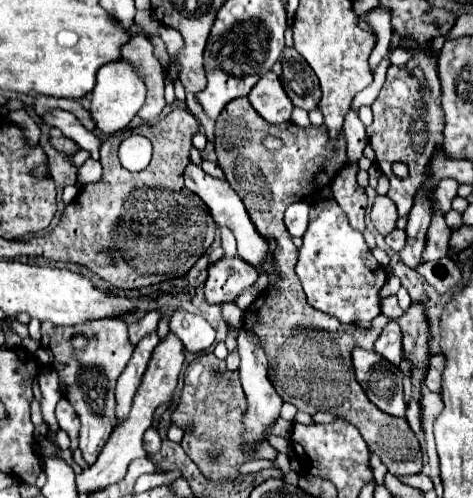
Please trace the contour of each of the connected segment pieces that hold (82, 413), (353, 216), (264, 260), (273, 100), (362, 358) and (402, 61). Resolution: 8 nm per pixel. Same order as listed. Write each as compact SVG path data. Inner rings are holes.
M96 319L92 323L78 323L76 327L58 327L50 321L44 321L40 345L48 351L50 365L58 371L62 395L66 395L80 419L82 427L78 435L78 447L84 455L84 461L96 459L106 439L110 437L110 431L116 427L114 387L134 351L128 341L126 323L120 319ZM76 333L82 333L90 339L90 345L82 351L74 351L70 347L70 337Z
M348 165L342 167L340 173L336 173L332 181L332 191L334 191L334 199L348 215L350 225L356 231L366 231L364 211L366 211L368 197L366 197L364 187L360 187L356 181L356 167L348 167Z
M192 163L184 171L184 181L186 181L186 187L192 193L196 193L208 205L208 209L210 209L212 219L216 221L216 225L218 227L226 225L234 233L234 237L238 241L238 255L240 255L240 259L244 259L246 263L250 263L254 269L260 269L262 273L266 273L268 275L268 287L266 289L276 291L276 287L280 285L280 273L276 271L274 253L268 249L268 241L256 231L256 227L254 227L252 219L248 217L248 211L246 211L244 203L242 203L242 199L238 197L238 193L226 181L218 181L218 179L210 177L208 173L204 173L200 167L196 167Z
M268 71L248 93L248 101L258 111L260 117L264 117L268 123L282 123L288 121L292 115L292 101L288 99L286 91L280 85L280 79L276 79L274 71Z
M360 347L352 349L352 365L356 381L370 401L388 415L404 417L406 405L402 399L402 369L380 359L374 349L366 351Z
M397 47L390 56L390 63L399 67L405 66L411 57L411 52L401 47Z

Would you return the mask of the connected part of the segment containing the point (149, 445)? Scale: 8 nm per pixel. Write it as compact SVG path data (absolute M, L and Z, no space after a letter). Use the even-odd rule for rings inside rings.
M148 429L148 431L144 433L144 449L146 449L150 455L154 455L154 453L160 451L160 447L162 447L160 433L158 433L156 429Z

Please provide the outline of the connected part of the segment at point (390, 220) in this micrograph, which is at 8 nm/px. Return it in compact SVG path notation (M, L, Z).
M376 197L374 199L374 205L372 205L372 223L374 227L382 233L382 235L388 235L392 229L396 229L396 221L398 221L398 211L396 211L396 205L388 199L388 197Z

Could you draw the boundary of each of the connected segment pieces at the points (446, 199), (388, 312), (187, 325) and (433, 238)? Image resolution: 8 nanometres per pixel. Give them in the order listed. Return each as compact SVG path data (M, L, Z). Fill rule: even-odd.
M442 179L440 185L436 187L436 191L432 193L434 195L434 203L438 207L438 211L442 211L442 215L446 215L450 211L450 201L456 197L456 181L454 179Z
M395 295L386 297L384 301L382 301L382 313L388 317L388 319L398 319L404 311L400 309L400 305L398 305L398 299L396 299Z
M176 309L172 313L170 331L174 331L182 339L184 347L188 351L192 351L192 353L206 351L214 343L212 325L204 317L192 315L192 313L184 311L184 309Z
M432 217L432 225L426 235L428 241L426 241L426 251L424 251L424 261L446 257L450 233L452 233L452 229L446 227L442 217Z

